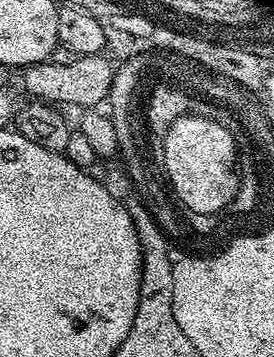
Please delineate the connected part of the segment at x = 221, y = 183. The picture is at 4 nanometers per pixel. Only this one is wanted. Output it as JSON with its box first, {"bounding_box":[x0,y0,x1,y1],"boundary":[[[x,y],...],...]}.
{"bounding_box":[162,114,236,212],"boundary":[[[182,114],[167,125],[162,138],[162,172],[168,175],[172,195],[182,198],[184,204],[192,204],[199,212],[219,207],[219,198],[229,195],[236,184],[226,126],[209,123],[207,118],[200,116]]]}

